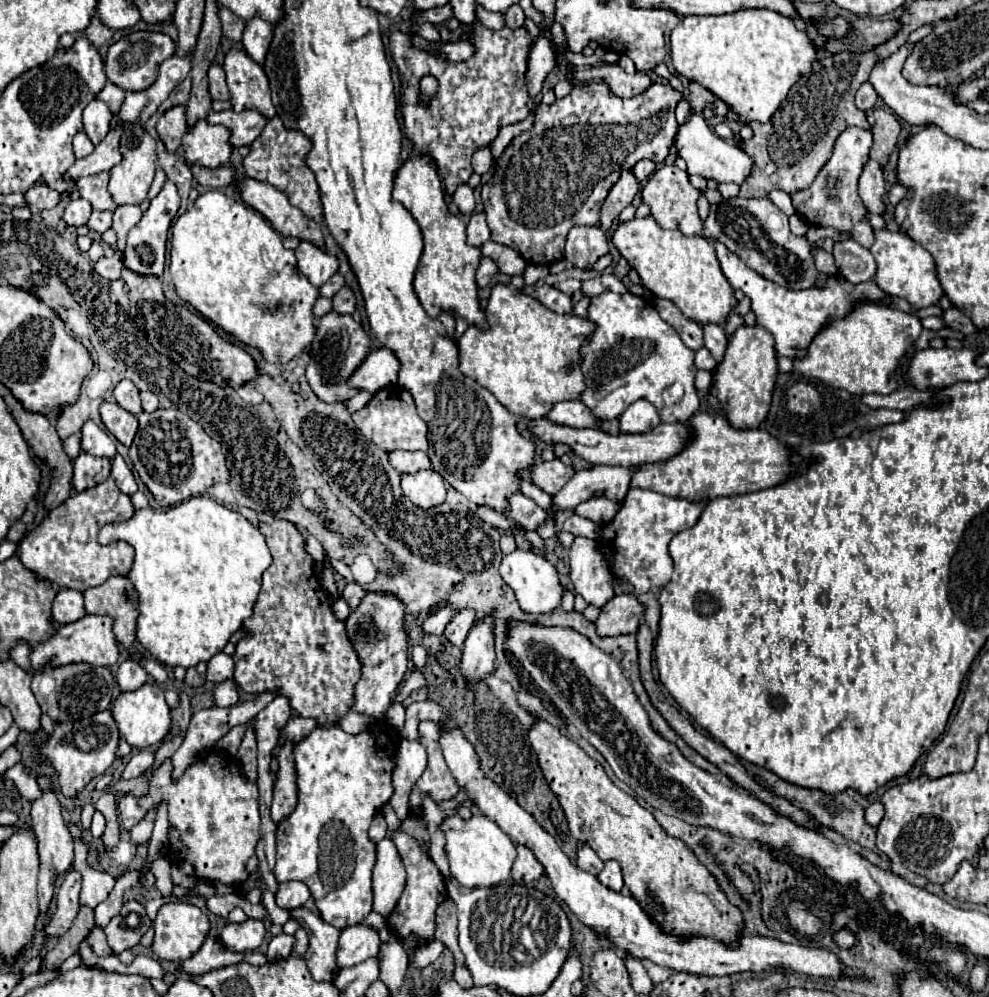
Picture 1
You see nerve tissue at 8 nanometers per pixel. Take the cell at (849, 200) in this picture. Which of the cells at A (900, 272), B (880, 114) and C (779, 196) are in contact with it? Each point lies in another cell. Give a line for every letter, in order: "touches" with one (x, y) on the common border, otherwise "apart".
A: touches (873, 238)
B: touches (872, 142)
C: touches (791, 203)

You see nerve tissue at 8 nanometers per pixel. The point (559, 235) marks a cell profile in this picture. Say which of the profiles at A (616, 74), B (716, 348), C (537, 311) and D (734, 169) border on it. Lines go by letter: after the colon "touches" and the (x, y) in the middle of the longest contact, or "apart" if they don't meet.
A: touches (620, 96)
B: apart
C: apart
D: touches (674, 134)

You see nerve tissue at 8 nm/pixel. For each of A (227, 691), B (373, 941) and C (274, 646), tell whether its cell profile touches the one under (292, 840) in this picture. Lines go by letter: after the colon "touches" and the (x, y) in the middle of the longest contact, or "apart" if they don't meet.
A: apart
B: touches (351, 925)
C: touches (328, 726)

